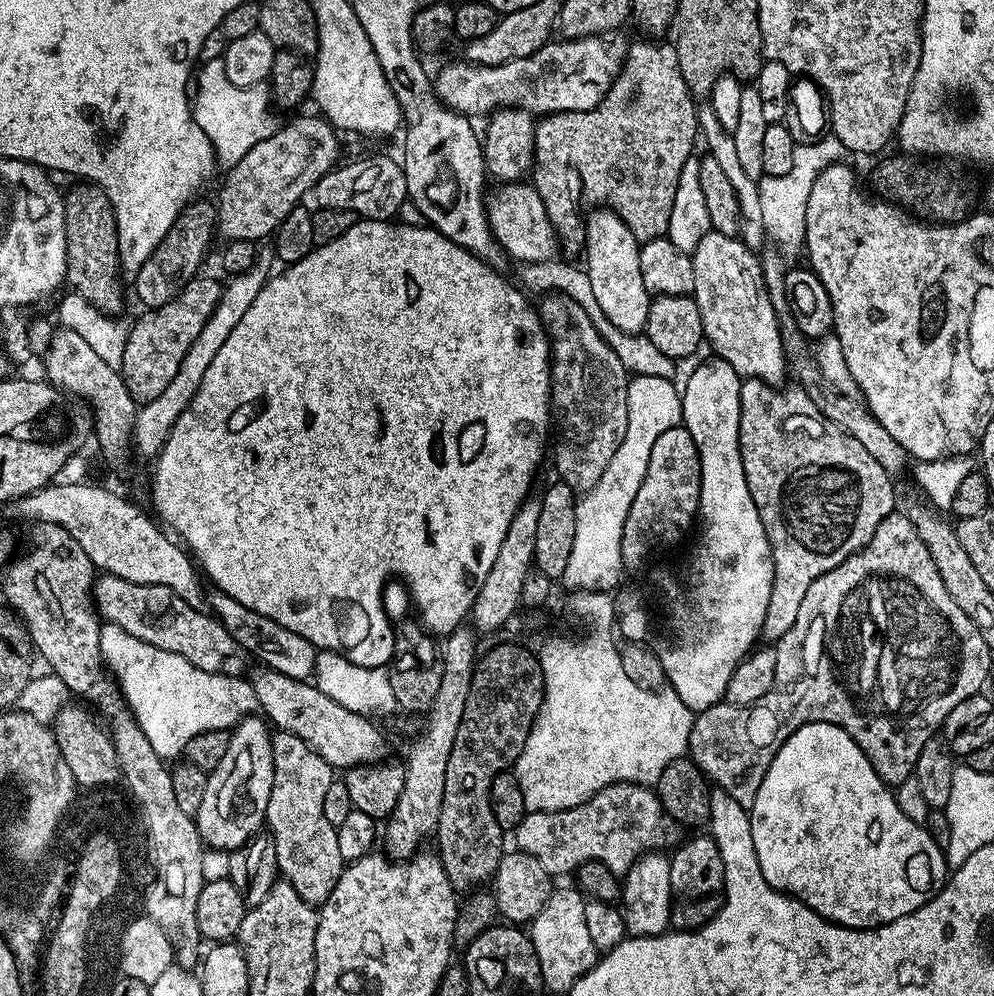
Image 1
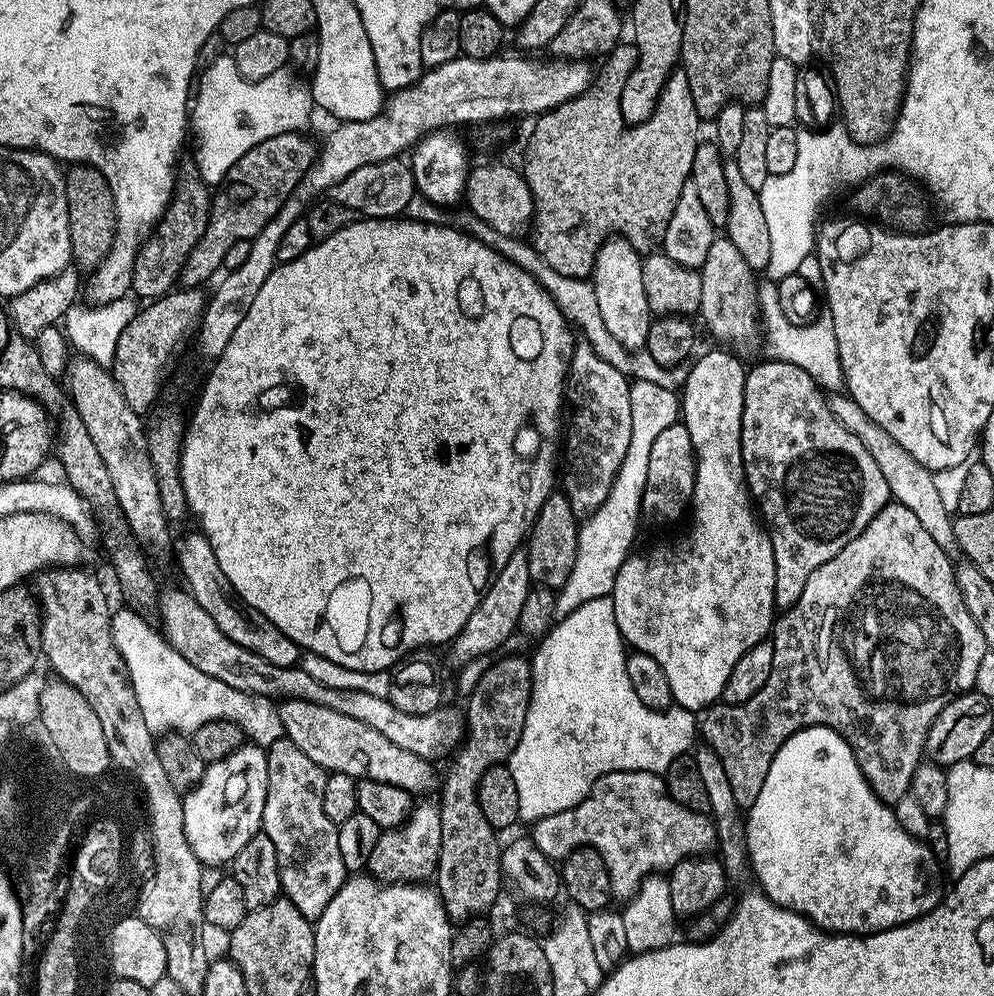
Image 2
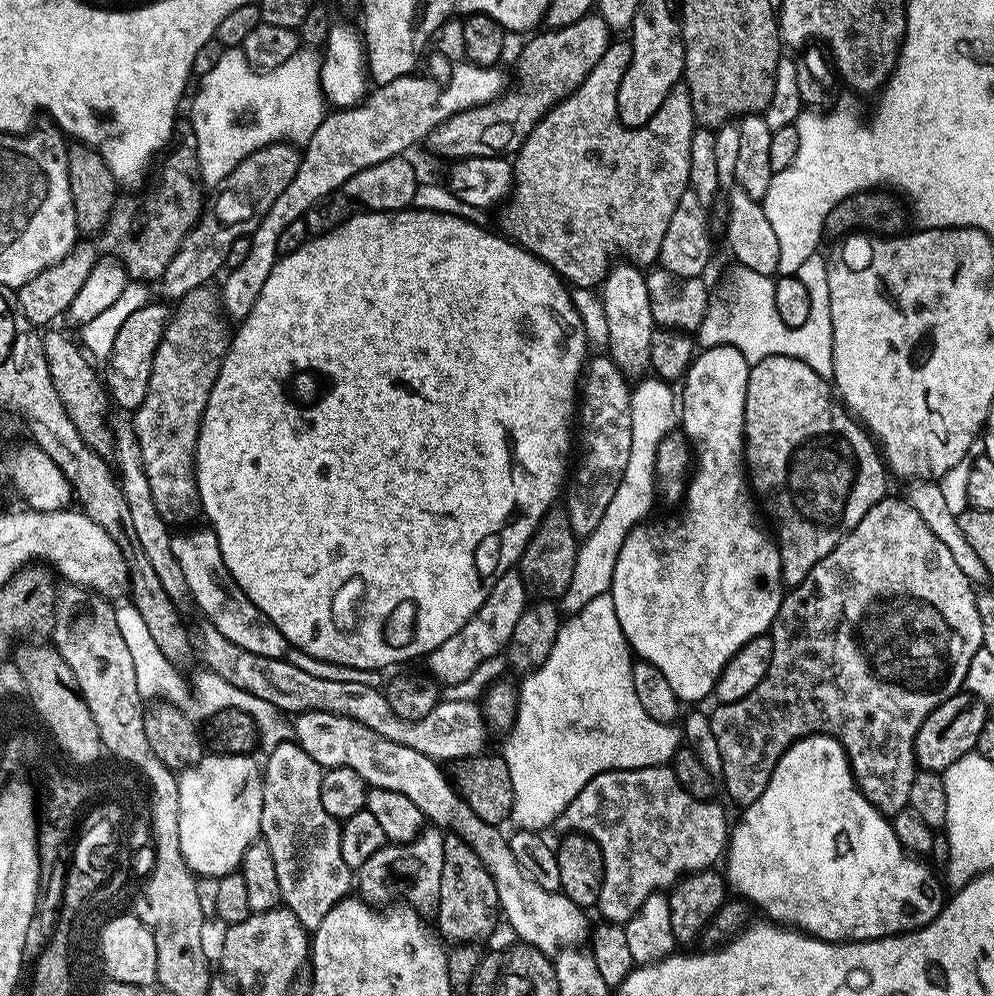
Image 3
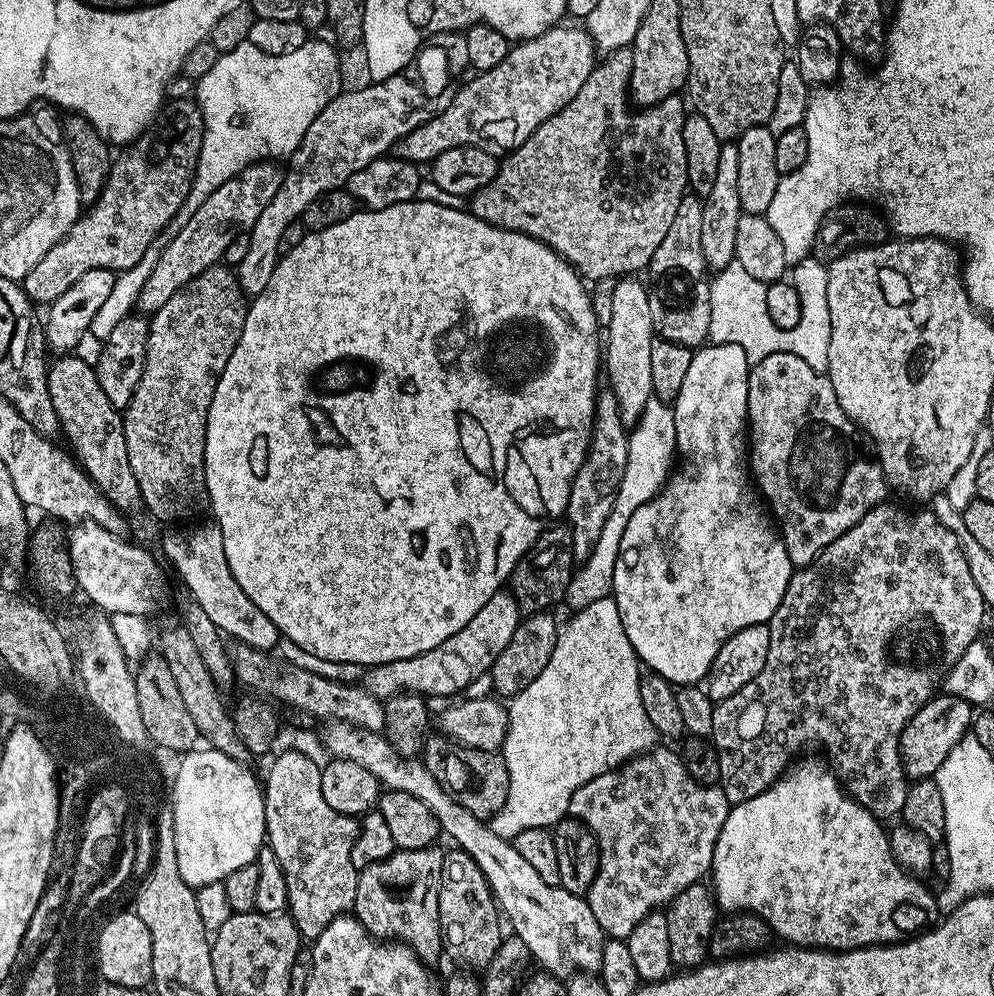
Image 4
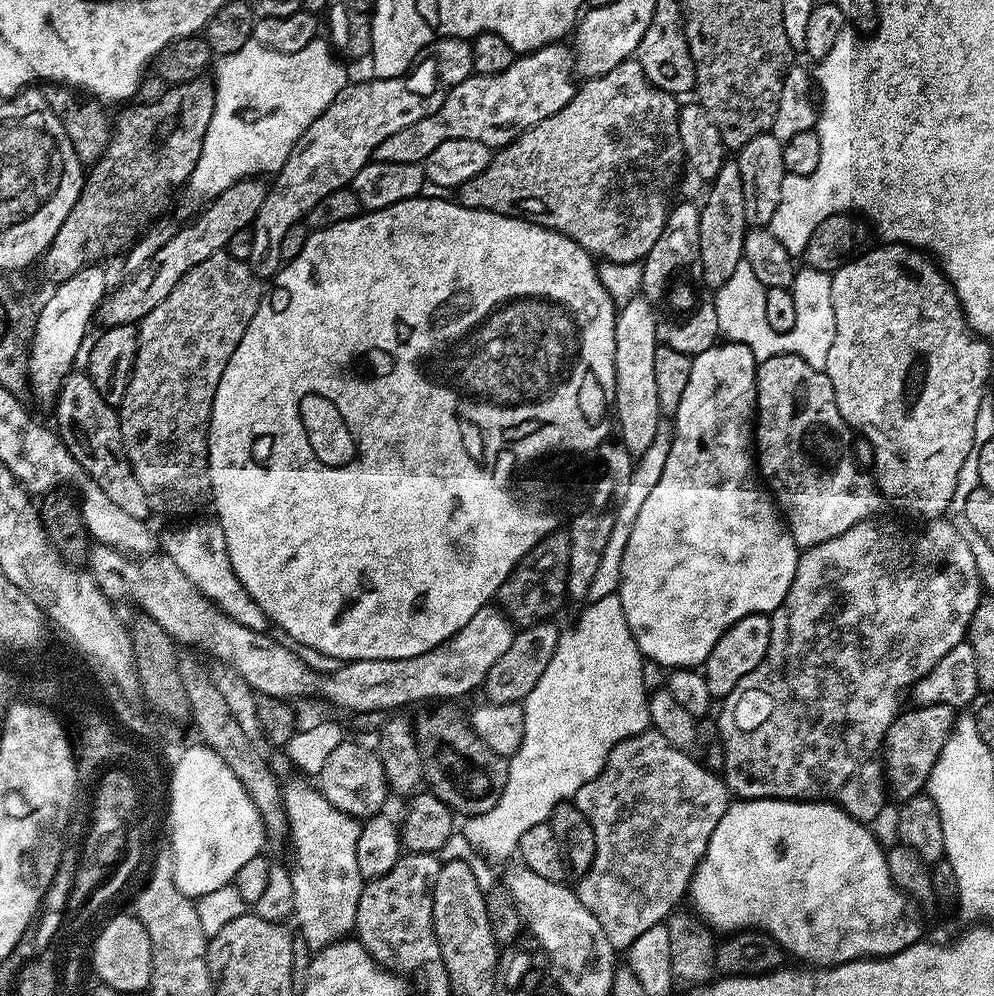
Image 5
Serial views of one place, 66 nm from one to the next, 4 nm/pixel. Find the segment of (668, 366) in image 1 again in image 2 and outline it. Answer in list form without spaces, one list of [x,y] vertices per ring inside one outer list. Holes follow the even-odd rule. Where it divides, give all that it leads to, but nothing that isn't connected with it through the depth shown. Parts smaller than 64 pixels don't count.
[[[471,214],[465,215],[465,217],[464,224],[462,223],[463,231],[467,232],[475,240],[480,240],[486,246],[490,246],[508,261],[514,262],[520,269],[530,273],[555,299],[565,319],[578,324],[585,335],[583,336],[585,341],[603,361],[609,362],[630,380],[652,382],[654,385],[665,387],[666,390],[671,392],[678,392],[683,389],[686,378],[689,377],[690,370],[693,369],[695,364],[691,357],[684,359],[682,363],[678,363],[674,367],[664,367],[660,363],[655,362],[646,348],[637,350],[624,348],[621,342],[618,341],[618,338],[613,337],[610,330],[607,329],[606,322],[603,321],[602,314],[599,313],[597,294],[595,294],[589,279],[570,278],[568,275],[560,274],[553,267],[549,266],[538,254],[536,248],[532,247],[525,239],[508,234],[498,234],[498,230],[494,230],[494,226],[482,222]]]

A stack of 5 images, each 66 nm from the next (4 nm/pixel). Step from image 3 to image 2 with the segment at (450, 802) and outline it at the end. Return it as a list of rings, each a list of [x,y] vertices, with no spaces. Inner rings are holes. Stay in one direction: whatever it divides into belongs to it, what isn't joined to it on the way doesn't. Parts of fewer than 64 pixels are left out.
[[[291,698],[285,699],[279,709],[285,737],[329,774],[341,772],[353,778],[398,786],[413,794],[419,794],[432,776],[432,768],[428,765],[431,763],[425,757],[410,754],[410,750],[402,750],[402,746],[394,746],[390,738],[366,726],[366,722],[350,718],[350,714],[330,710],[330,706]]]

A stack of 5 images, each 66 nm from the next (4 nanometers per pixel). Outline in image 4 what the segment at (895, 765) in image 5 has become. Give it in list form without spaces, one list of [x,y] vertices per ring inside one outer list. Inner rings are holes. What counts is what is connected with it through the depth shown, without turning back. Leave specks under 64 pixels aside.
[[[937,694],[919,708],[900,735],[900,757],[909,781],[931,779],[950,751],[966,736],[974,719],[974,706],[957,696]]]

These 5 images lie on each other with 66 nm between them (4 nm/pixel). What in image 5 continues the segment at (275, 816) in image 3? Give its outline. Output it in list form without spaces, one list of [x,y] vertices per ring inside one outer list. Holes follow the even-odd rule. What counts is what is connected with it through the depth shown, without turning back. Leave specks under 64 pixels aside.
[[[285,779],[282,795],[284,813],[288,816],[287,839],[292,840],[290,871],[294,882],[295,931],[298,936],[300,931],[299,939],[315,954],[335,940],[345,939],[355,929],[358,898],[366,877],[358,870],[356,849],[361,821],[335,808],[315,783],[304,780]]]

